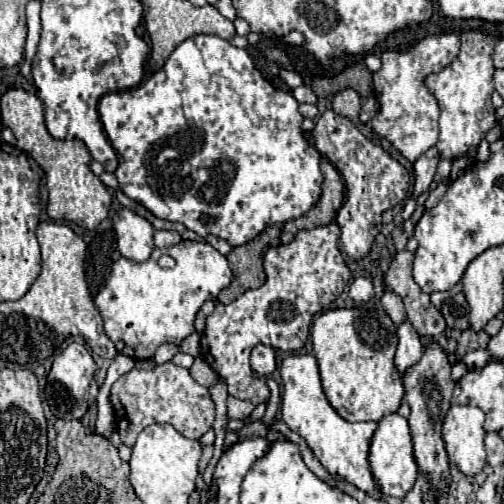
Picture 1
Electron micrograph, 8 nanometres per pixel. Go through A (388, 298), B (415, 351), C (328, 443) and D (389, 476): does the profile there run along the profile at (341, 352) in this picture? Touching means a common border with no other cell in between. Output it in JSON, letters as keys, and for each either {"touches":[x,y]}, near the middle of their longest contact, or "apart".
{"A":{"touches":[389,316]},"B":{"touches":[395,353]},"C":{"touches":[329,401]},"D":{"touches":[386,414]}}

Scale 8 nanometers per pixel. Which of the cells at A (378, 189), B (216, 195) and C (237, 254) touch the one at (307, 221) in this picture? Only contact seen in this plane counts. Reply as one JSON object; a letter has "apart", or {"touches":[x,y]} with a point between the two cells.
{"A":{"touches":[342,181]},"B":{"touches":[318,198]},"C":{"touches":[280,234]}}

